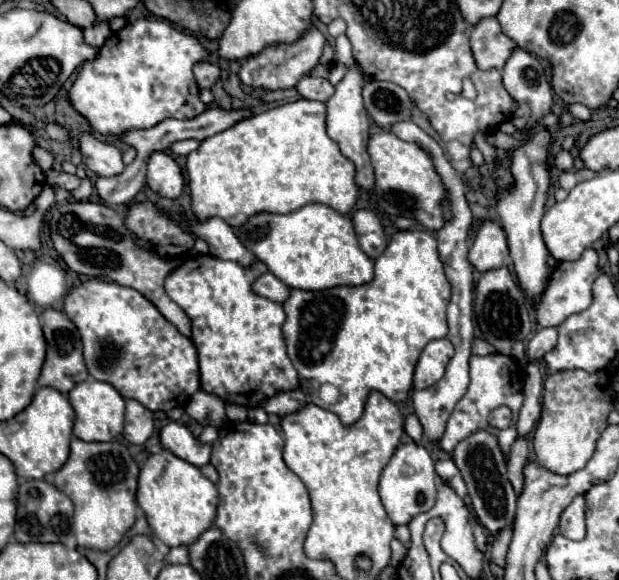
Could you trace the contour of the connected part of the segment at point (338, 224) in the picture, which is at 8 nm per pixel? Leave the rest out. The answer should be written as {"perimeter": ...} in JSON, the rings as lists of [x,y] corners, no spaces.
{"perimeter":[[[310,203],[286,215],[258,213],[240,229],[234,229],[234,233],[270,273],[292,289],[322,291],[348,283],[368,283],[372,279],[372,259],[360,251],[350,217],[326,205]]]}

